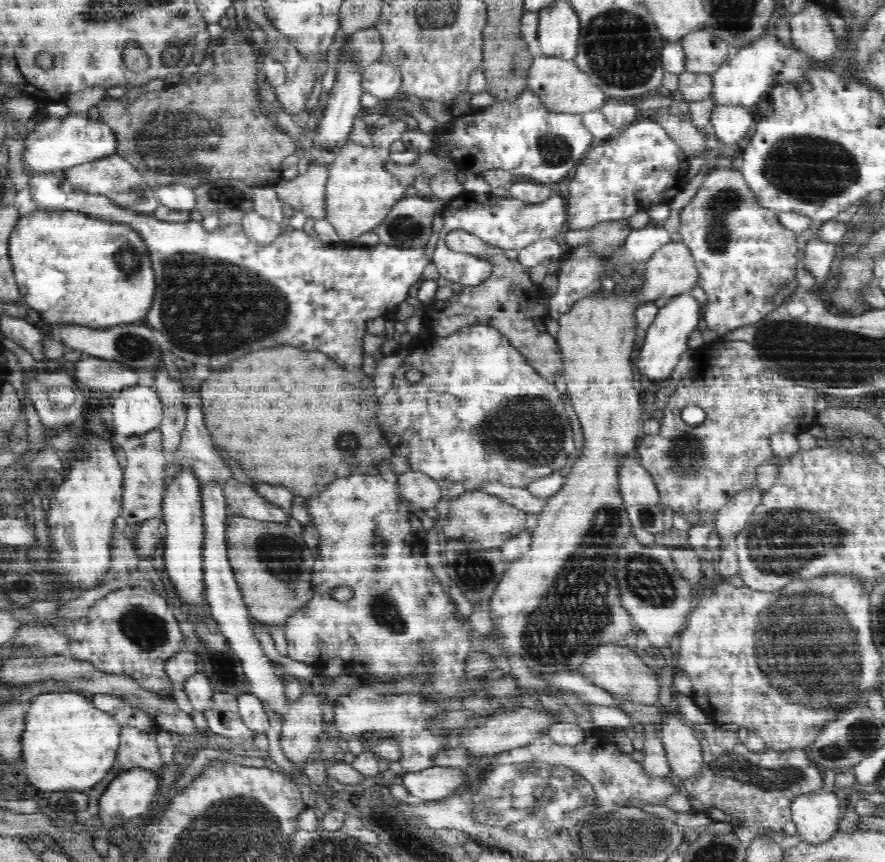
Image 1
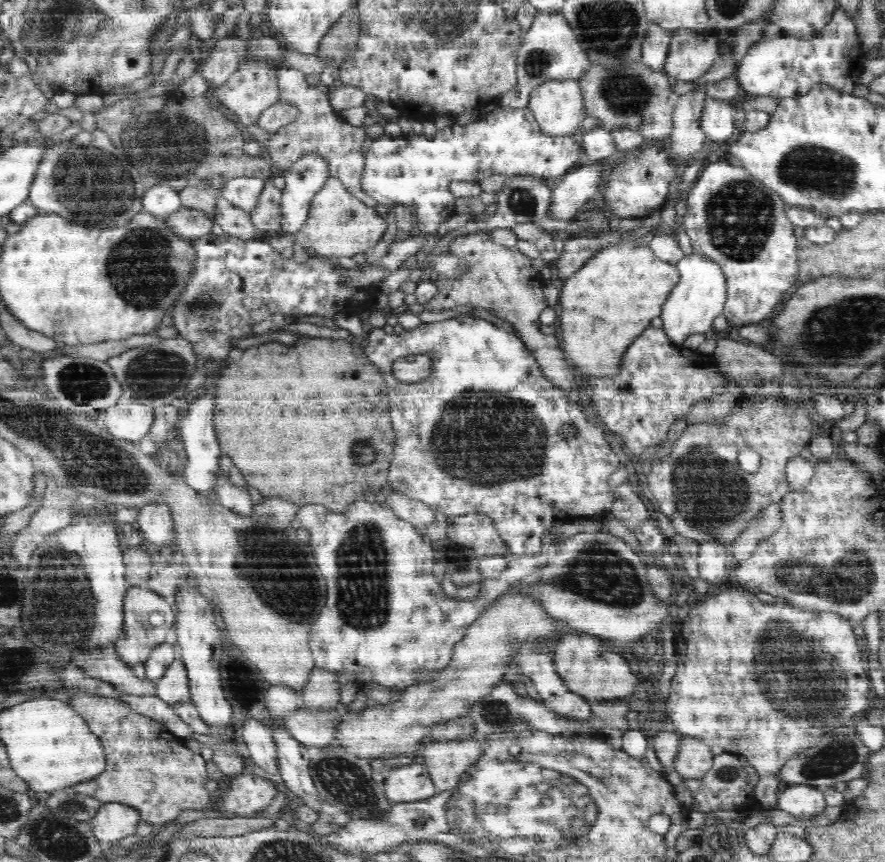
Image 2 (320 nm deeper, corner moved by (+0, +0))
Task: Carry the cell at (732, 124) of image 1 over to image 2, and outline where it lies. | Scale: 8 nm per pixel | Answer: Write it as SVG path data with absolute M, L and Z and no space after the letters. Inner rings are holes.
M707 97L702 110L701 128L713 141L729 143L736 134L736 112L731 102Z

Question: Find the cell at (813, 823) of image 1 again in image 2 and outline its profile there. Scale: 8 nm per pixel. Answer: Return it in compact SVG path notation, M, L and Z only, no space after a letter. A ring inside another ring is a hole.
M806 785L782 787L777 801L778 809L800 819L813 817L826 806L823 789Z

